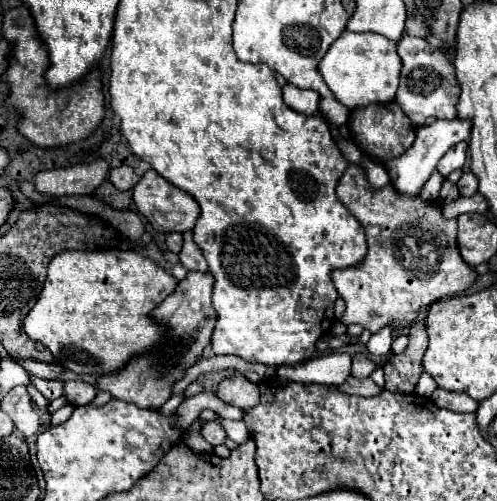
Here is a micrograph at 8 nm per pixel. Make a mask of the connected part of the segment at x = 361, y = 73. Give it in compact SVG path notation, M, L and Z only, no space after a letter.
M344 31L326 51L318 65L328 89L334 97L354 109L358 105L370 103L390 103L394 101L398 89L398 75L400 75L400 59L396 55L396 43L376 35L376 33L350 33Z

